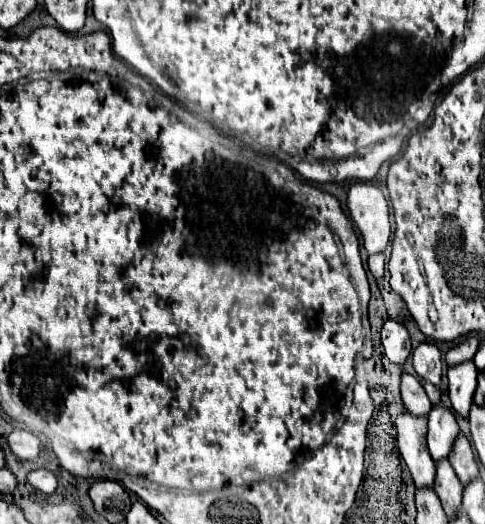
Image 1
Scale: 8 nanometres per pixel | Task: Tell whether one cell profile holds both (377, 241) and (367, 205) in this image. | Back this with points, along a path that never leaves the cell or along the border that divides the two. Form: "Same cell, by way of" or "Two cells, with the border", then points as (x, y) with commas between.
Same cell, by way of (369, 223)

